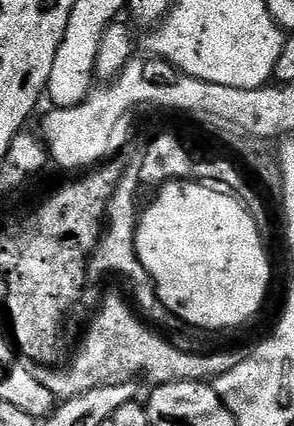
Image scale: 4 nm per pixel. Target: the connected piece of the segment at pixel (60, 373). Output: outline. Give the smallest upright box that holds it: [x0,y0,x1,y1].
[34,301,239,402]

